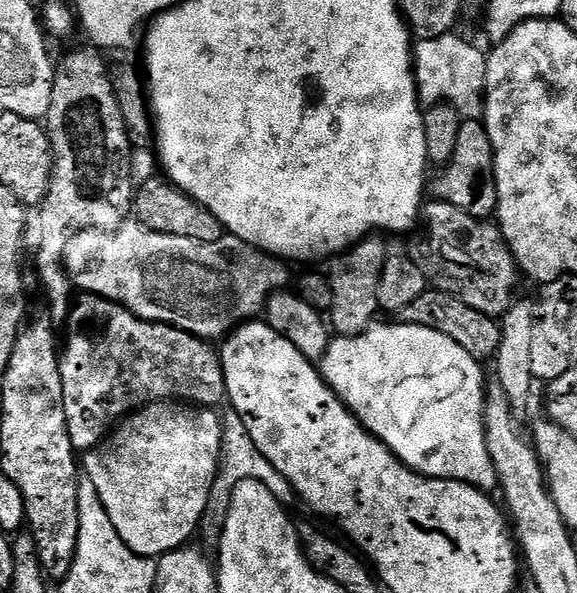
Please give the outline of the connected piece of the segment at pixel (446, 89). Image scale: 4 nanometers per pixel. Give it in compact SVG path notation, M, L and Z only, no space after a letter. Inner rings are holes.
M457 35L420 40L414 45L413 71L419 103L423 106L445 103L453 106L464 118L479 118L487 94L487 56L477 45Z

